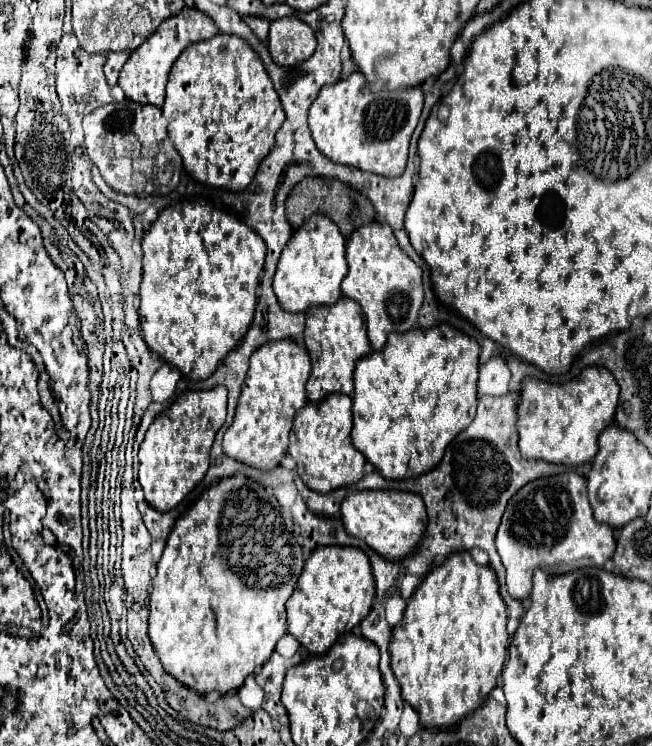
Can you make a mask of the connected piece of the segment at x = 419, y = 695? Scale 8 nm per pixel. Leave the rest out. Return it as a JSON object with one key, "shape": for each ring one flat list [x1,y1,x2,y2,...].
{"shape":[[454,552,440,566,434,566,422,578,410,596,402,620,392,630,390,656,392,670,400,684,402,698,418,712,420,726,430,730,456,730,458,724,472,714,490,696,498,682,508,652,506,604,498,592,498,580,490,566,478,566,470,552]]}

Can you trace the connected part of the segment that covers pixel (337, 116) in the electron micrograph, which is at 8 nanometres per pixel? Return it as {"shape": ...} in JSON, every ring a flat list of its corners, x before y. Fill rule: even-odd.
{"shape":[[352,72,346,80,338,80,320,90,310,106,308,124,318,150,332,162,374,174,400,176,408,160,410,136,418,124,422,106,424,92,420,86,374,92,362,72]]}

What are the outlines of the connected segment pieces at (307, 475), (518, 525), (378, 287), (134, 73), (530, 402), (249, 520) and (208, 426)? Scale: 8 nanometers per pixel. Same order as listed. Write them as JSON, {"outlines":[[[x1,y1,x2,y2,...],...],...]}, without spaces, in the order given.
{"outlines":[[[344,394,328,396,318,404,308,402,296,414,290,432,288,454,296,460,298,476,310,490,326,494,342,486,354,484,362,478,366,458,354,448,350,430,352,430,352,398]],[[576,472,540,478,520,488,508,500,496,534,496,550,506,568,508,594,516,600,530,596,534,568,542,568,552,576,588,566,602,568,612,558,614,546,614,530,594,520,586,480]],[[372,222,358,228,346,244,348,274,342,280,342,296,356,300,368,324,368,338,372,350,380,350,386,344,388,334,408,332,418,320,422,306,422,270,420,266,398,246,394,232,388,224]],[[184,8,182,12,178,12,176,16,170,16,168,20,164,20,156,32,140,46,136,48,128,62,124,64,122,72,120,72,120,88,124,90,126,98,138,102,138,104,154,104,154,106,162,106,164,104,164,94,166,94,166,82,168,82,168,74,172,70,172,64,176,62,176,58,182,54,182,50,190,44,208,40,212,36,218,34,218,26,214,24,214,20,200,12,198,8]],[[602,366,584,368,578,378,566,384,548,384,536,378,526,378,518,404,522,456,564,466,592,462,598,452,600,432,614,422,618,392,620,388,614,376]],[[232,476,226,480,220,480,216,486,208,488,200,500,194,504,192,510,188,510,172,528,164,554,156,566,156,576,152,578,152,594,150,594,150,640,166,668,168,674,172,674,176,680,180,680,184,686,196,690,198,694,208,694,208,692,218,692,226,694,230,690,238,690,244,680,254,674,256,668,260,668,270,654,274,652,276,642,286,634,286,608,284,602,290,598,294,592,294,586,298,582,298,576,302,572,304,560,302,560,302,538,300,538,300,528,294,524,292,516,288,510,282,510,278,500,274,498,272,490,266,486,246,478,246,476]],[[214,386,210,390,188,390,176,402,154,418,144,442,140,446,138,482,144,490,146,502,158,512,168,512,178,506,188,492,204,478,208,470,208,454,216,432,226,418,226,388]]]}

